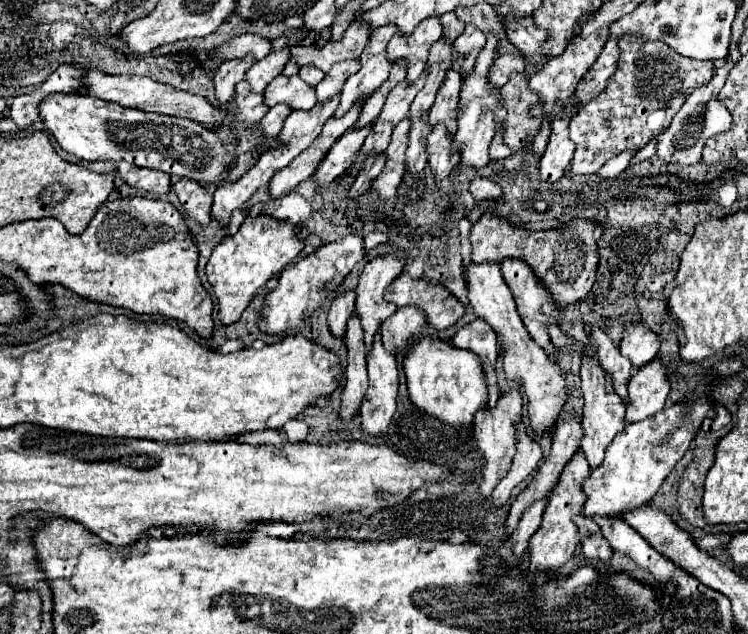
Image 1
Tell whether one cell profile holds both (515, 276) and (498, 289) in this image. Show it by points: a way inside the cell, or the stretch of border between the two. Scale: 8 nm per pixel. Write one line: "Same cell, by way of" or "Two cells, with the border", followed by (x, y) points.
Two cells, with the border (500, 264), (503, 279), (505, 279), (512, 291), (518, 314), (521, 316), (533, 341), (547, 353)

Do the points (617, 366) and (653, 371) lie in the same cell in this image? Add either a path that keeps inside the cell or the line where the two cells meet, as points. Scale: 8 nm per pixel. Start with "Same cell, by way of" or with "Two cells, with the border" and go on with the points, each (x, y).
Two cells, with the border (626, 402), (628, 402), (627, 385), (629, 379), (631, 378), (633, 369)

